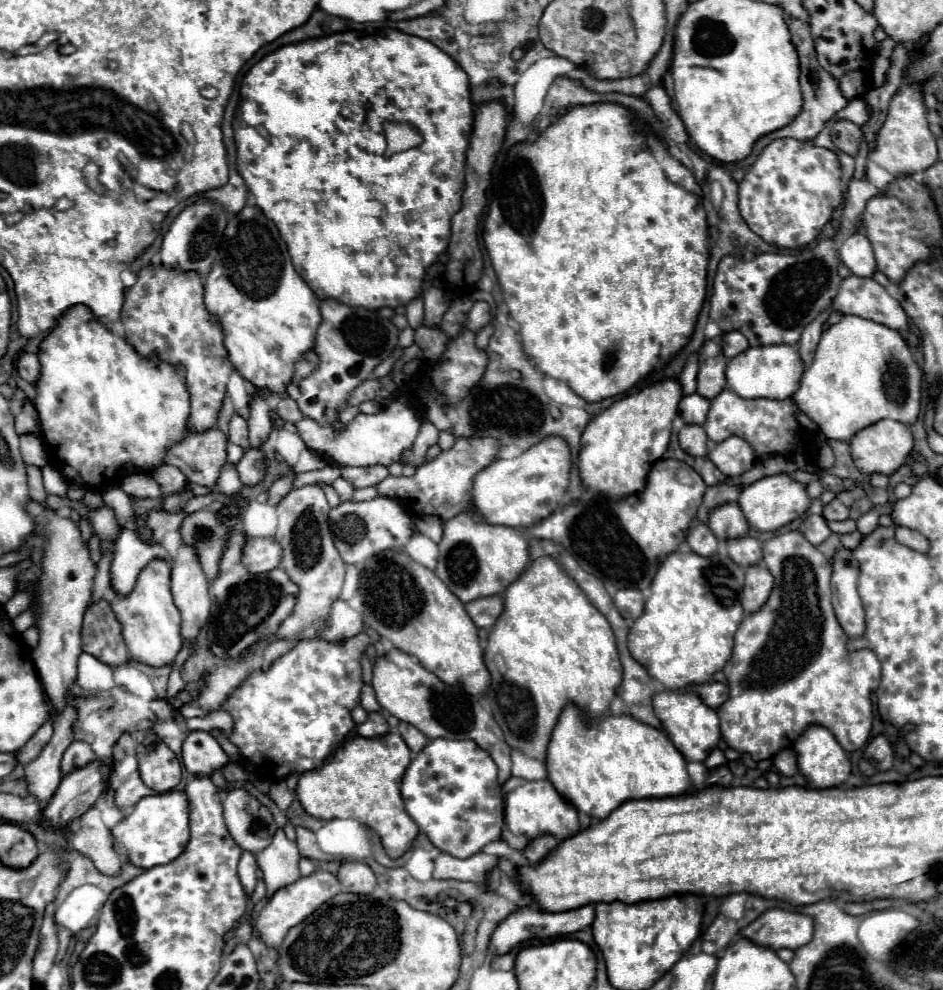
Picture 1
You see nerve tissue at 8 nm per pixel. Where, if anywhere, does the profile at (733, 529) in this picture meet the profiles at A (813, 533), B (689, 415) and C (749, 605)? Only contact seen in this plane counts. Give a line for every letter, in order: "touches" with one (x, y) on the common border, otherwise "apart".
A: apart
B: apart
C: apart

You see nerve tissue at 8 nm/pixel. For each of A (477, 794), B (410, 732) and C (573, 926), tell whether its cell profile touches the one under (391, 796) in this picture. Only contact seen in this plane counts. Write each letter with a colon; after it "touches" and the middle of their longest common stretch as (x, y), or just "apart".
A: touches (403, 800)
B: touches (405, 742)
C: apart

